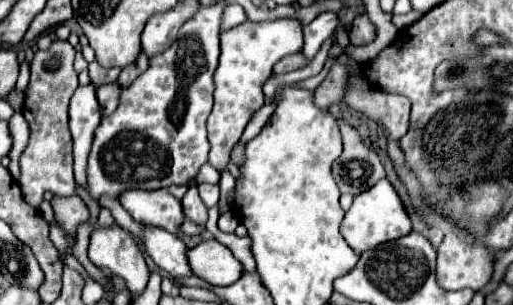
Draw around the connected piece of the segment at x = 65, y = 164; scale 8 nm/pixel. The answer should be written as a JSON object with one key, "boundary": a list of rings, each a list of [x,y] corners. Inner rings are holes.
{"boundary":[[[54,42],[50,50],[42,52],[38,50],[34,56],[34,62],[30,66],[32,76],[30,84],[26,88],[26,102],[24,102],[24,118],[30,124],[30,142],[20,158],[22,174],[18,178],[20,188],[24,188],[22,196],[24,200],[38,208],[42,204],[42,194],[50,190],[56,196],[74,196],[76,194],[76,182],[72,174],[72,136],[68,130],[68,102],[78,88],[78,74],[72,68],[74,62],[74,48],[68,42]],[[54,56],[62,58],[62,82],[54,82],[54,74],[46,68],[46,62]]]}

